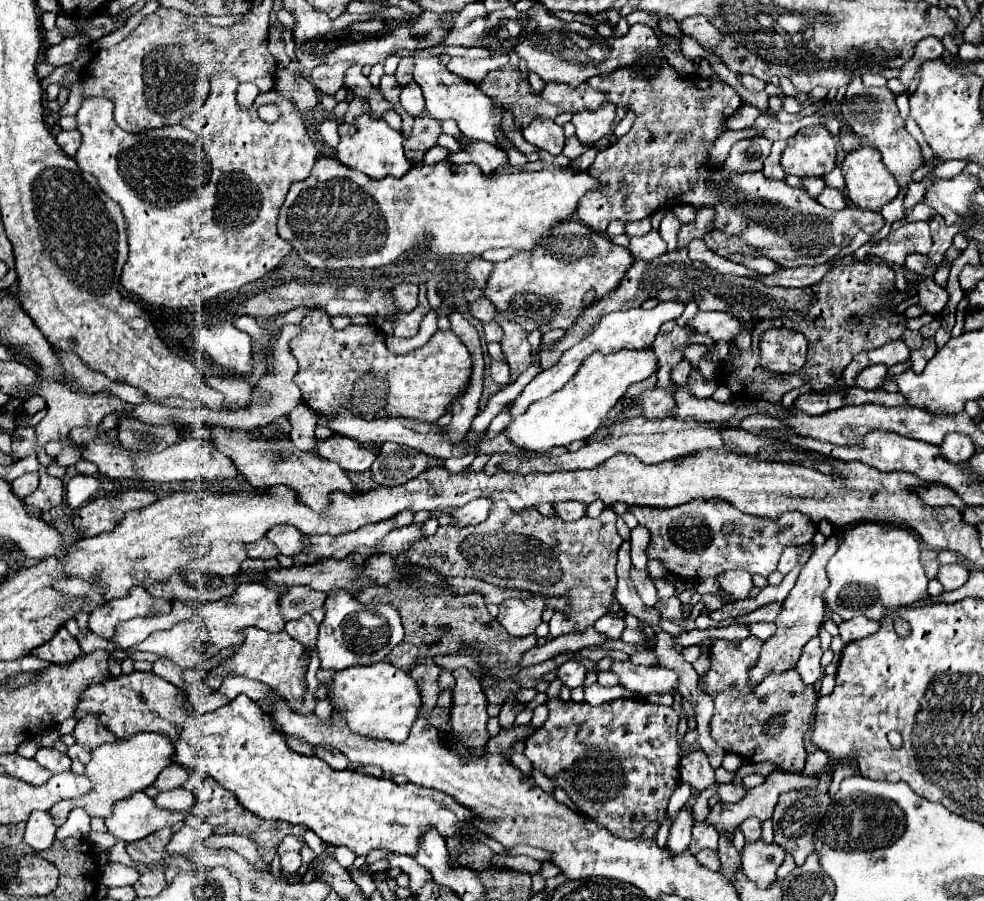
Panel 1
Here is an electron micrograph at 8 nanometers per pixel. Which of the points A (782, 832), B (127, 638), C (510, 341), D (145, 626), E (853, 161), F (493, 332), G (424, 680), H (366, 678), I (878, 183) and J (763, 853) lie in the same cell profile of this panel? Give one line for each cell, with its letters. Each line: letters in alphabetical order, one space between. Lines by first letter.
A
B D
C
E I
F
G
H
J

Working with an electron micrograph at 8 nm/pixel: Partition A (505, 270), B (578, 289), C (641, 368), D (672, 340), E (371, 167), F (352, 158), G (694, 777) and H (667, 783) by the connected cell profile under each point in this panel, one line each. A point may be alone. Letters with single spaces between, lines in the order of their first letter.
A B
C
D
E F
G
H

